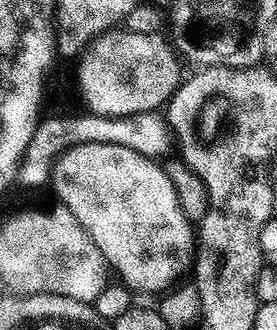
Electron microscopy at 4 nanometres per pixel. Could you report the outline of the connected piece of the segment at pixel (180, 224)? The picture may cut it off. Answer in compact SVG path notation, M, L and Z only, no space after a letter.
M114 143L76 145L67 149L52 166L50 189L56 192L60 200L57 202L82 223L98 251L102 251L109 270L114 271L115 276L117 273L120 276L117 278L129 289L159 294L177 280L175 277L187 265L189 268L193 264L194 225L186 219L182 207L178 207L178 195L174 195L174 187L159 160L138 155L138 151Z

